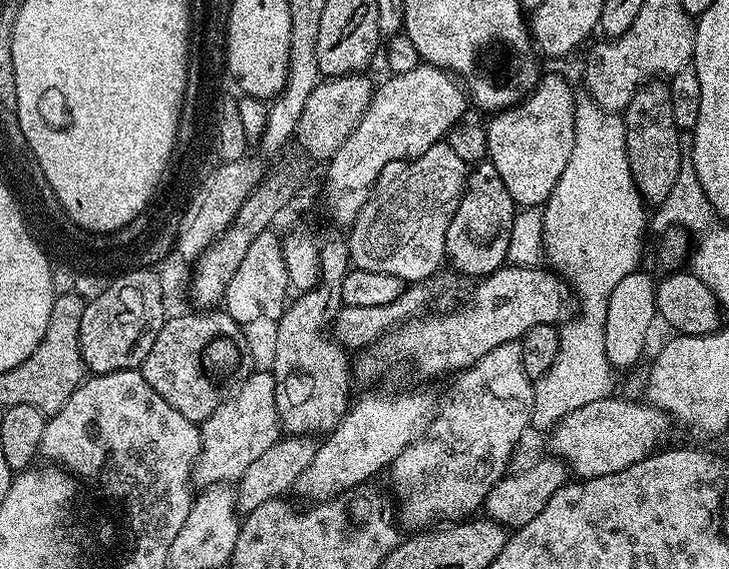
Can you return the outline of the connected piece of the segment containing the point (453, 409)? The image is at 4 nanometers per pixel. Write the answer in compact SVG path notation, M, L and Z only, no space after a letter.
M517 341L490 350L455 380L448 401L439 405L428 429L390 466L392 488L400 503L399 523L409 524L412 530L424 530L437 522L459 522L479 513L492 487L509 471L512 451L532 422L534 381L522 370Z

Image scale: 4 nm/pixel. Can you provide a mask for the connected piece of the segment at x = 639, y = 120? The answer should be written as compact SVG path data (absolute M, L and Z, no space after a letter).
M660 78L640 85L622 115L626 130L626 154L640 197L648 206L663 204L677 181L680 160L678 136L681 130L674 122L669 85Z

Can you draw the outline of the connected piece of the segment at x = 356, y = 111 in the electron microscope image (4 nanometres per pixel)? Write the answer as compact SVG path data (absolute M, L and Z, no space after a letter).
M352 72L349 76L330 76L321 79L314 86L310 98L306 98L306 106L302 109L302 118L298 118L295 143L300 143L300 148L312 160L327 162L331 160L342 142L354 134L354 126L362 122L362 114L372 101L374 80L368 74Z

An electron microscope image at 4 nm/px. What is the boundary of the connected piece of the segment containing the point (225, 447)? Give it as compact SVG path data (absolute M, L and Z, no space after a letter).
M268 370L254 372L245 375L239 381L239 383L241 382L240 389L229 400L228 397L221 399L218 410L214 410L214 414L210 414L210 418L206 418L199 425L200 456L196 459L196 471L194 473L194 480L197 485L207 486L210 484L227 484L229 482L239 481L240 476L246 474L246 469L265 450L270 450L270 446L274 446L276 440L281 439L282 429L280 419L278 418L276 383L274 382L274 378L271 371Z

